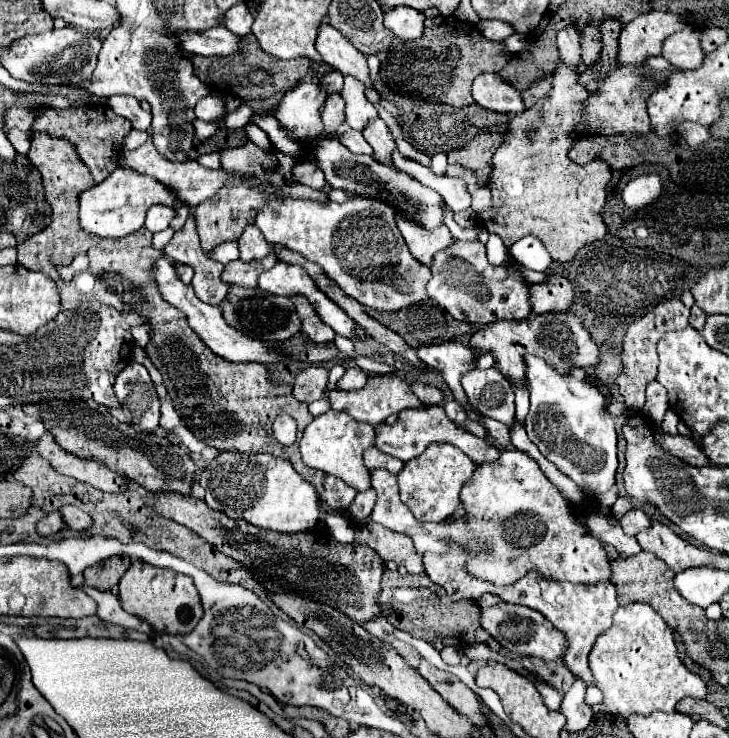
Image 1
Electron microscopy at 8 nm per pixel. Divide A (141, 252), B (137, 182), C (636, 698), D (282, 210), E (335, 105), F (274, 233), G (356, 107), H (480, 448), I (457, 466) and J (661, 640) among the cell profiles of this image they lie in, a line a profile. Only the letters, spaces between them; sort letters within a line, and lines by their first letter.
A
B
C J
D F
E
G
H
I

